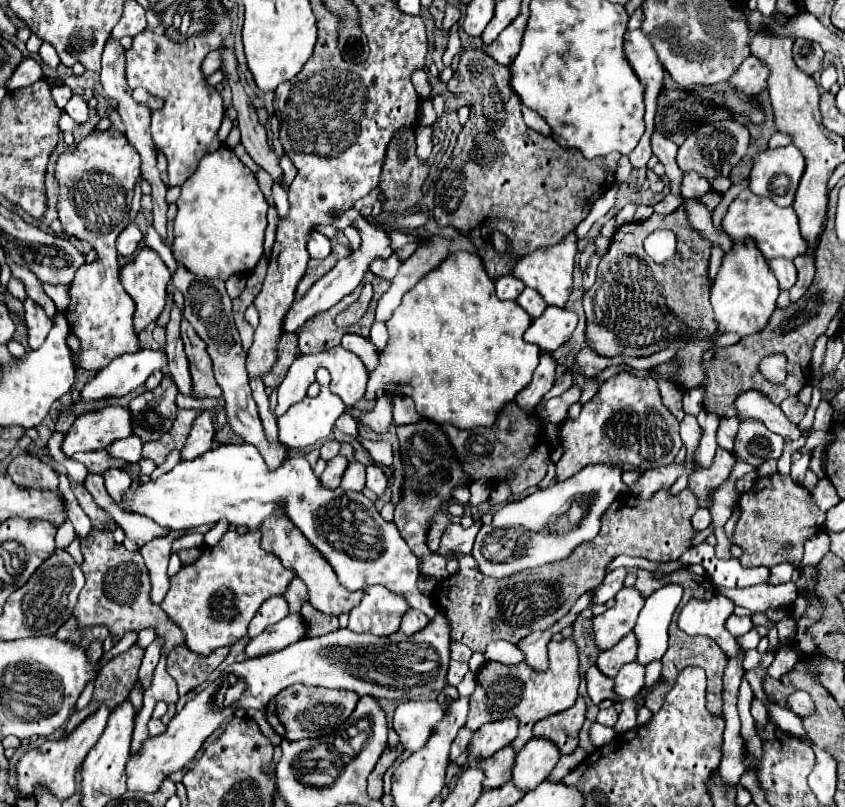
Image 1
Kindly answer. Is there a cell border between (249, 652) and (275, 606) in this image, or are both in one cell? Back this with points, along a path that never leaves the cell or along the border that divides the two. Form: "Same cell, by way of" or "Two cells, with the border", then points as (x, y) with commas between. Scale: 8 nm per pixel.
Two cells, with the border (251, 638), (257, 637), (264, 629), (269, 628), (274, 623), (278, 623), (278, 621), (281, 621), (289, 614)

